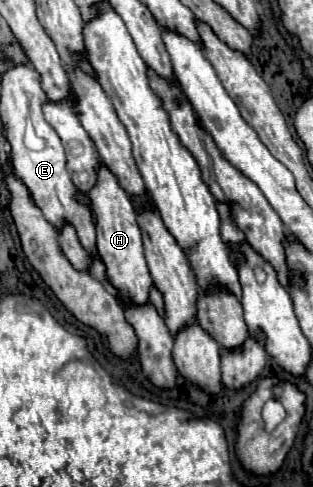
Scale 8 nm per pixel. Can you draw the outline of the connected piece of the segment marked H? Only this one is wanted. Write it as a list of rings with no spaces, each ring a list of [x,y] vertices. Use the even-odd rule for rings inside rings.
[[[101,166],[97,184],[89,192],[89,198],[91,198],[93,214],[97,218],[97,254],[105,264],[107,270],[105,274],[109,284],[113,284],[113,288],[117,288],[117,296],[125,296],[129,304],[147,304],[153,280],[145,262],[141,230],[137,228],[135,208],[129,196],[117,184],[117,178],[105,166]]]

